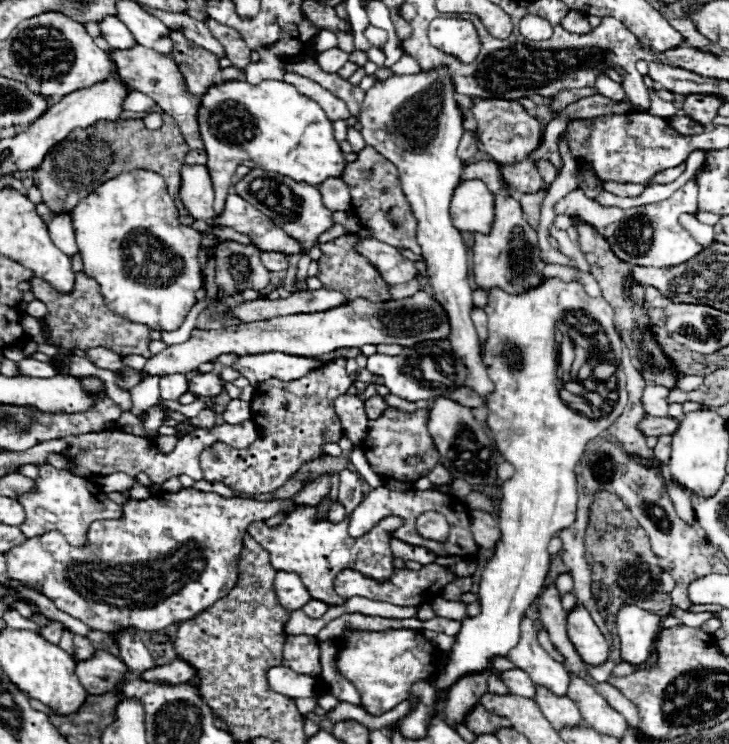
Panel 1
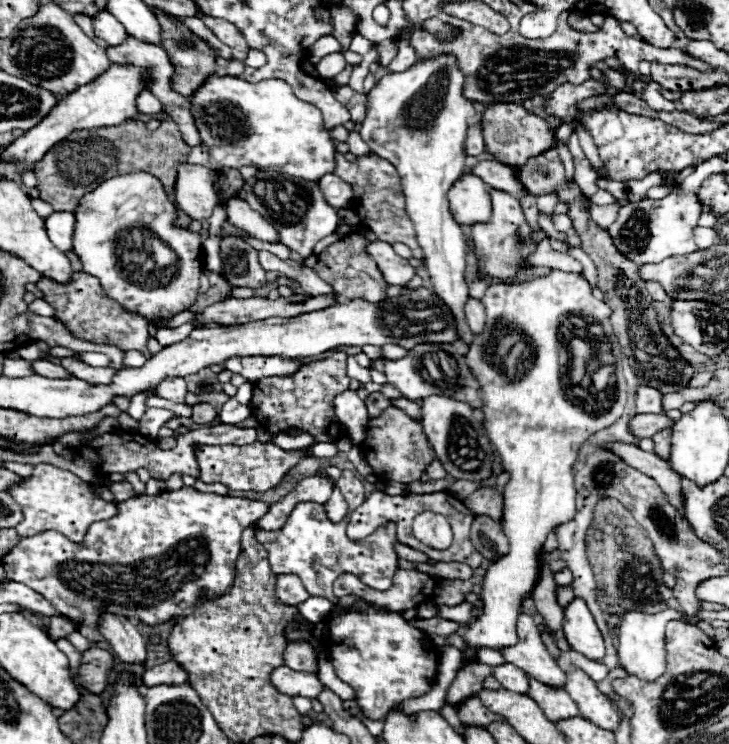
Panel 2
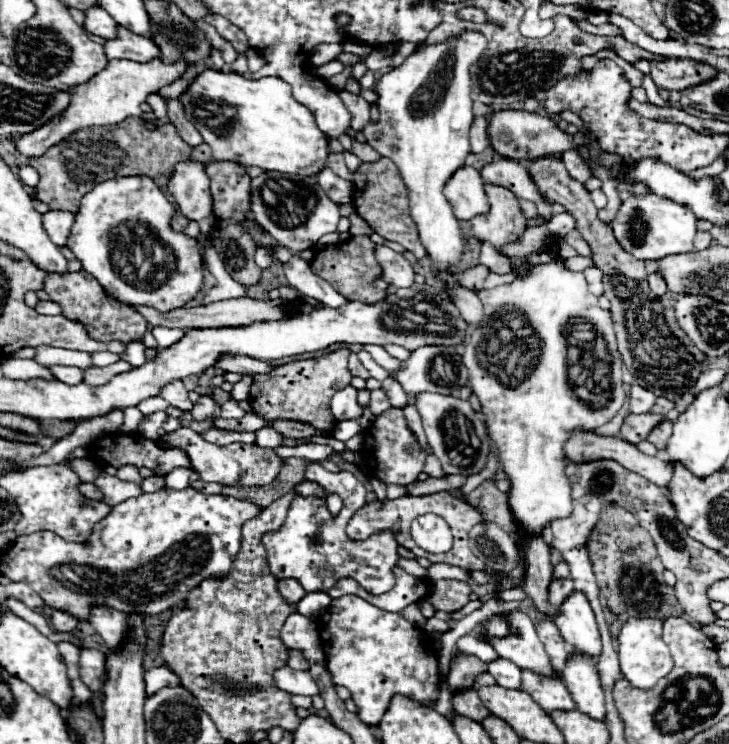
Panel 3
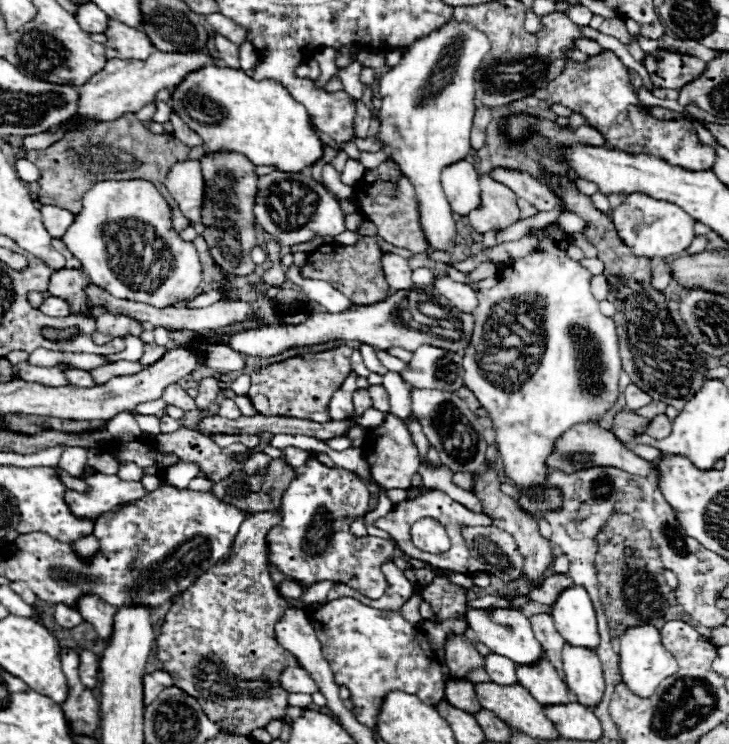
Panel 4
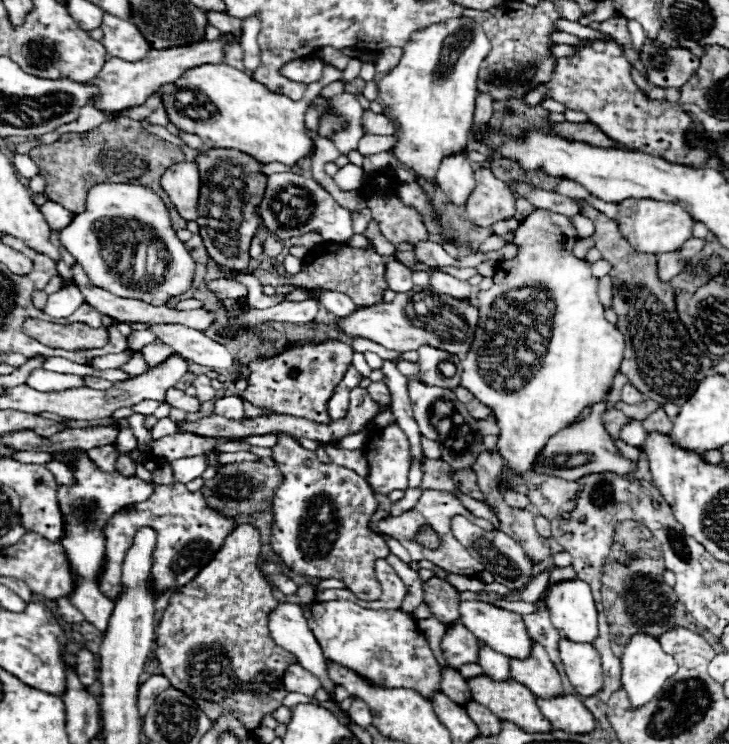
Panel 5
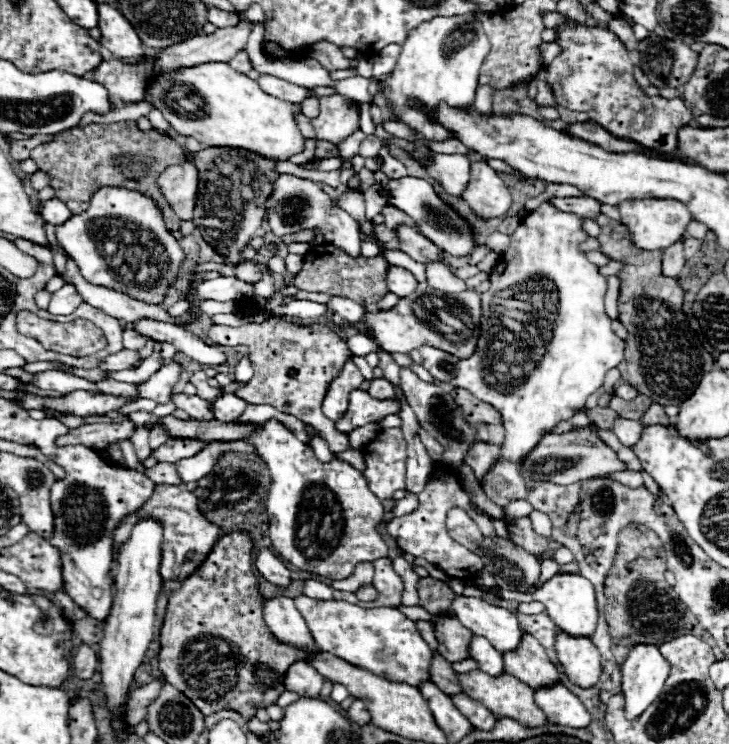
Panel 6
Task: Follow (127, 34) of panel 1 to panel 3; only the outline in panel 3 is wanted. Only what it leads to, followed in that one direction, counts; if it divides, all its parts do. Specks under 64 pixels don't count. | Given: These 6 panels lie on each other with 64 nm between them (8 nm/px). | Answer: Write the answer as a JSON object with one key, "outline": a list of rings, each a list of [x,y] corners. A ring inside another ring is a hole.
{"outline":[[[90,8],[84,12],[86,14],[86,30],[90,34],[96,34],[104,40],[114,40],[116,32],[118,32],[118,24],[114,18],[110,18],[110,14],[102,8]]]}

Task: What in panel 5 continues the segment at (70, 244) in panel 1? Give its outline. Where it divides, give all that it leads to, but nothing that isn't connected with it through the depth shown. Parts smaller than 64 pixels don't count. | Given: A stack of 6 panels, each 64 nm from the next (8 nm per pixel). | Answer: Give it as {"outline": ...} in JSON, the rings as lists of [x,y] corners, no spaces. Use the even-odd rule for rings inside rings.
{"outline":[[[44,202],[44,204],[40,206],[40,212],[44,214],[48,226],[50,226],[54,232],[60,232],[62,228],[66,228],[66,226],[72,222],[72,218],[74,218],[72,212],[68,212],[66,208],[62,208],[62,206],[56,204],[56,202]]]}

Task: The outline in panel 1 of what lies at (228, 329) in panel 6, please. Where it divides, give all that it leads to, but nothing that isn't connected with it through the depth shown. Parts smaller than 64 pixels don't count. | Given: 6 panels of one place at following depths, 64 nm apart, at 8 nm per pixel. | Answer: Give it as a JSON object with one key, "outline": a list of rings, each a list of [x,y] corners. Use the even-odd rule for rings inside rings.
{"outline":[[[336,358],[332,364],[306,374],[302,380],[266,380],[266,384],[258,384],[252,398],[252,416],[258,428],[258,440],[254,440],[246,450],[222,446],[222,442],[208,446],[200,456],[204,478],[224,482],[234,492],[268,494],[284,486],[306,462],[320,458],[324,444],[342,438],[334,400],[352,384],[344,366],[346,358]]]}

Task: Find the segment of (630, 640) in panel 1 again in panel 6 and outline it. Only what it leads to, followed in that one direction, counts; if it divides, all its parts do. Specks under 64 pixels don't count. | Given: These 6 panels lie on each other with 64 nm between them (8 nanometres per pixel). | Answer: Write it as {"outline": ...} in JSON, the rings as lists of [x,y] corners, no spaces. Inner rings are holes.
{"outline":[[[636,644],[622,662],[622,694],[626,698],[626,718],[638,718],[660,694],[672,664],[654,644]]]}

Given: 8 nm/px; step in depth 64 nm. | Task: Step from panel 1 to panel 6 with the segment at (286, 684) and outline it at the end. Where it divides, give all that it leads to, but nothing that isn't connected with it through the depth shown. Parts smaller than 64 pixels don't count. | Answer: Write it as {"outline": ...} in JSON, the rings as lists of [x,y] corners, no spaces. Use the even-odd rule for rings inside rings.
{"outline":[[[296,662],[288,668],[288,672],[284,676],[284,686],[286,686],[286,690],[298,692],[302,696],[318,696],[324,680],[326,678],[322,674],[318,674],[310,664]]]}

